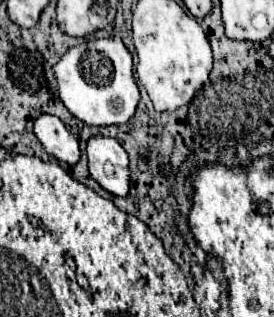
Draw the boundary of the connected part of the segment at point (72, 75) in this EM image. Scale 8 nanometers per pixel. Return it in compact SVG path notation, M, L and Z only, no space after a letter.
M90 39L70 47L52 67L58 97L86 125L122 125L134 115L140 91L132 75L132 55L120 39Z

